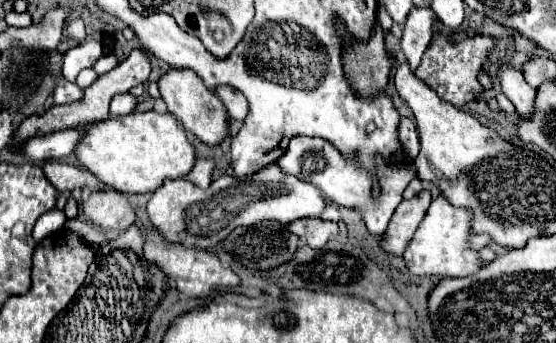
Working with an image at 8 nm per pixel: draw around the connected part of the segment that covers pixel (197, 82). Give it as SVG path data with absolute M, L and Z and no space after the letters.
M171 69L159 79L159 91L169 107L169 113L173 113L179 119L179 123L187 131L197 135L205 145L211 145L211 147L221 145L223 139L229 135L229 113L225 105L219 101L219 97L213 91L205 87L203 79L195 71Z

